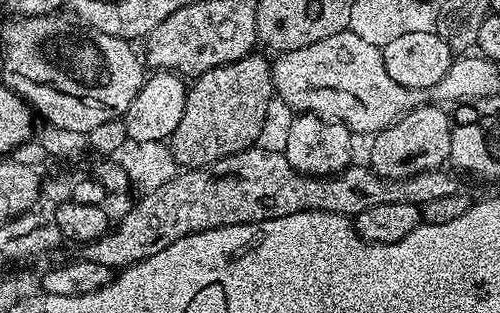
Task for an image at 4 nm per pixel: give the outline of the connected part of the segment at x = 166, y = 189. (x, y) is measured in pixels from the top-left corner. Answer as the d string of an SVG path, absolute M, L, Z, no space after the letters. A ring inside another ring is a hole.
M252 147L237 155L229 155L204 169L179 171L167 183L151 192L144 192L140 201L108 228L105 235L82 246L82 260L101 263L113 271L122 271L139 261L173 247L185 235L213 231L217 227L252 225L301 211L325 211L355 218L369 207L381 203L409 203L423 206L429 199L460 192L458 185L442 168L426 169L401 181L378 177L370 167L352 164L334 177L307 177L288 162L285 154Z

